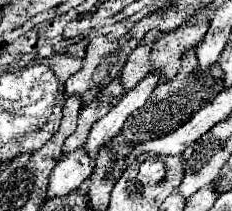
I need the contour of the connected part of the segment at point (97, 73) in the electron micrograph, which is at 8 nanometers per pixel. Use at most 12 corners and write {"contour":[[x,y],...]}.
{"contour":[[93,38],[65,94],[91,102],[119,76],[137,40]]}

